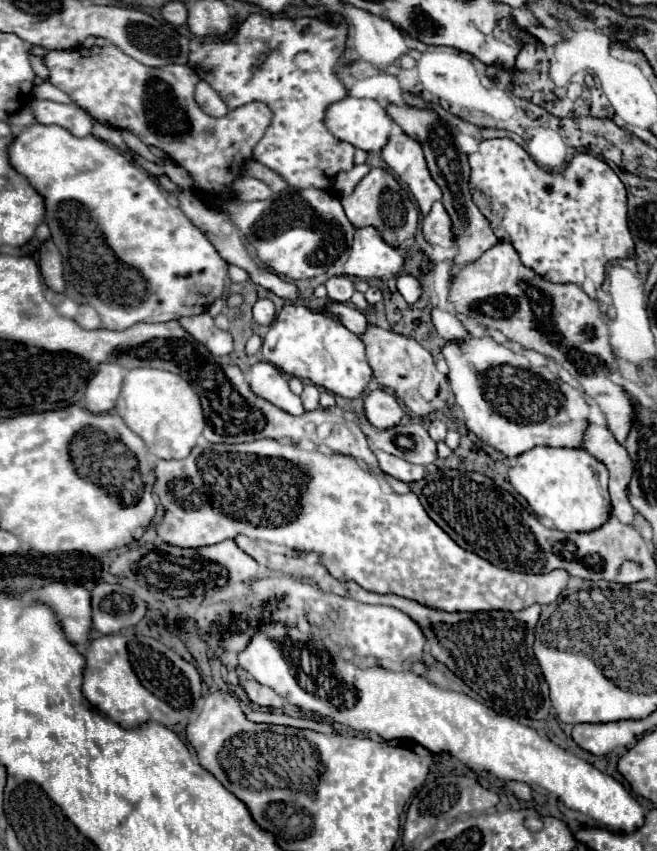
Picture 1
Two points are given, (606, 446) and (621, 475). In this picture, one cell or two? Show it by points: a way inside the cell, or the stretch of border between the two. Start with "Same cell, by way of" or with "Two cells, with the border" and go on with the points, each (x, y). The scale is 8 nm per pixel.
Same cell, by way of (620, 465)

